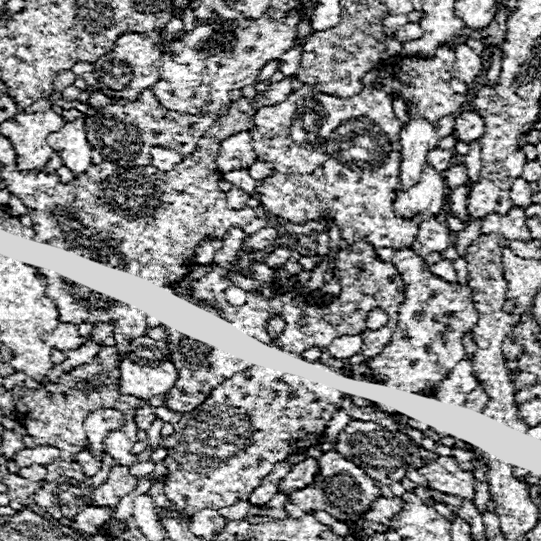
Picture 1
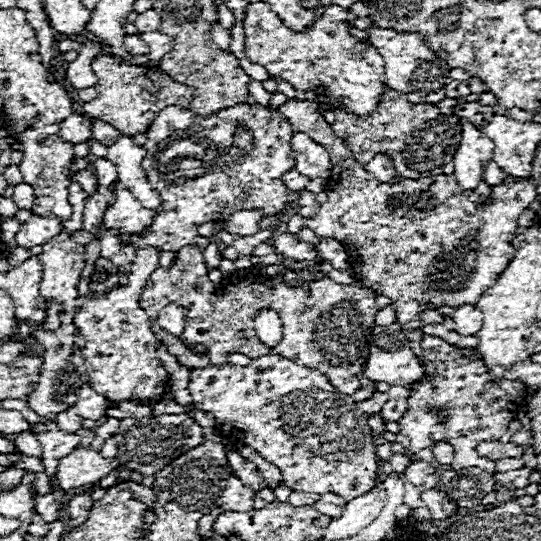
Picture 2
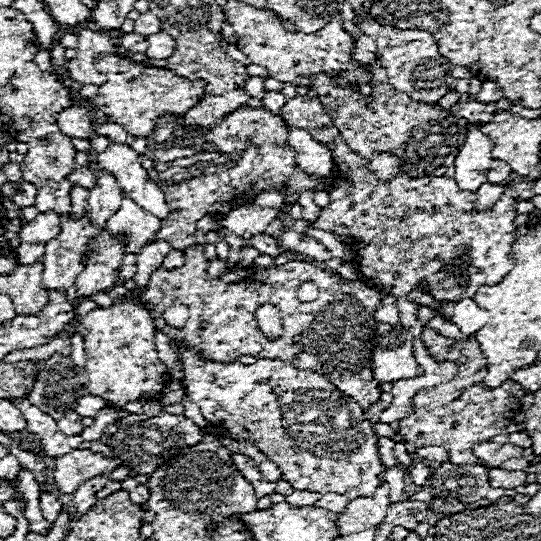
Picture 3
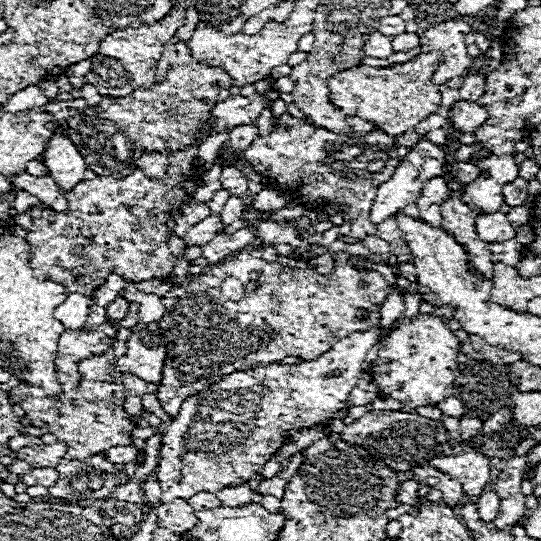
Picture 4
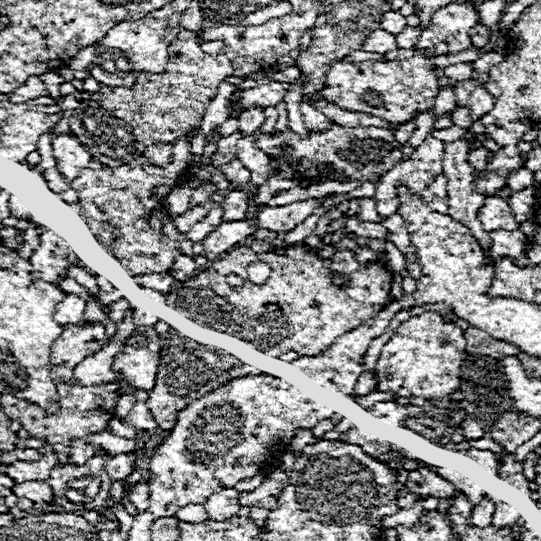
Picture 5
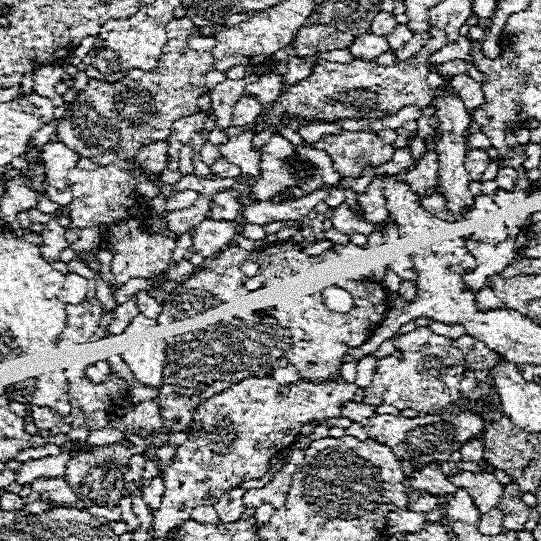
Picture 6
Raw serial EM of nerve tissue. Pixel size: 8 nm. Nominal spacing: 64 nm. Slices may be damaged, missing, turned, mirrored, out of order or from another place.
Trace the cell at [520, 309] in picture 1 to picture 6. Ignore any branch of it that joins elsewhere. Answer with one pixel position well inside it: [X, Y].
[499, 294]

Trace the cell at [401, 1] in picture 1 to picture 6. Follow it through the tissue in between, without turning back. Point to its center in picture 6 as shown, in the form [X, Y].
[383, 24]

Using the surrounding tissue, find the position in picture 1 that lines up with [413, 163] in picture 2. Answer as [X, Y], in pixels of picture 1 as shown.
[130, 155]

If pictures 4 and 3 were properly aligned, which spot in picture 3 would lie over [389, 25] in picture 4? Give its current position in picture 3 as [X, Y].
[151, 25]

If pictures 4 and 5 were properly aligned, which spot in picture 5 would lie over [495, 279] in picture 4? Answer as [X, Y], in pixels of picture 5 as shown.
[501, 270]

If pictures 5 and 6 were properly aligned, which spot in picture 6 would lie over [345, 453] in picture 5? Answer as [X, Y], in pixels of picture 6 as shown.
[351, 449]

